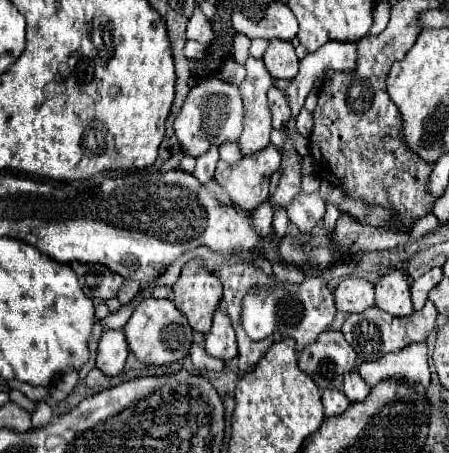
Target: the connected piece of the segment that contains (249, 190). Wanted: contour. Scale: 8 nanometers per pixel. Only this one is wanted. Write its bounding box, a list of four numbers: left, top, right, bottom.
[214,145,280,215]

